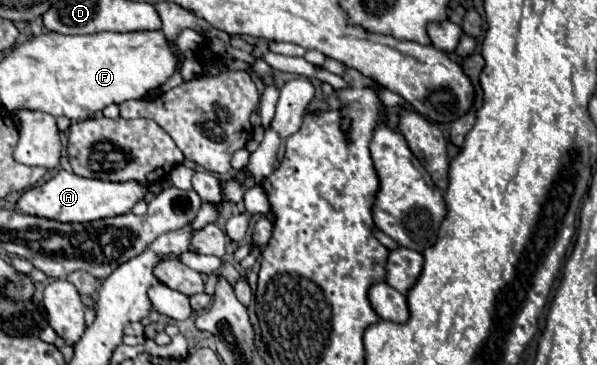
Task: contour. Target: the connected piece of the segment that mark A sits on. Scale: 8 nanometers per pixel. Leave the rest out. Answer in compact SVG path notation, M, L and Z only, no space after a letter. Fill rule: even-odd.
M60 170L46 184L24 192L18 202L18 208L24 214L42 216L58 222L92 222L108 216L128 214L134 208L134 204L146 196L146 192L148 186L142 182L102 182Z

